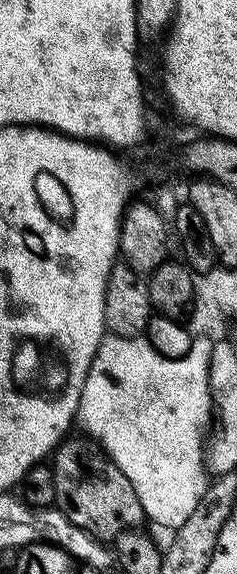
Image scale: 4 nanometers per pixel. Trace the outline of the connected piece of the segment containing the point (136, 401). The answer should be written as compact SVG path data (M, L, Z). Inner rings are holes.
M107 334L96 349L96 357L80 393L77 418L80 423L82 419L82 427L87 431L83 432L109 455L120 473L132 481L132 489L136 489L136 497L147 520L158 527L176 529L184 525L208 486L204 444L214 413L208 385L211 346L212 343L206 339L194 338L184 357L169 359L156 353L145 337L125 339Z

